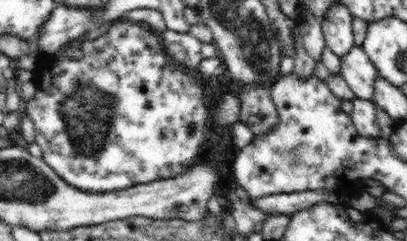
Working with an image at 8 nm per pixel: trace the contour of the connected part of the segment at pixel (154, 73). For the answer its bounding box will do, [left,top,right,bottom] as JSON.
[21,20,210,193]

